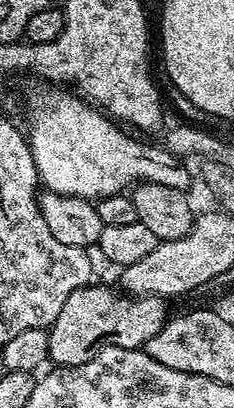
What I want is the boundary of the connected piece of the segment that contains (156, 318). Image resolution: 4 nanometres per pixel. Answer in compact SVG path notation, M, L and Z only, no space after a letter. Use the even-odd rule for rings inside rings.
M91 283L72 291L72 295L68 295L64 302L64 307L60 307L60 315L56 315L54 322L48 326L49 360L54 361L55 366L88 363L88 359L108 347L142 349L148 339L152 339L152 335L156 335L156 331L166 325L167 302L161 296L121 297L116 290L102 284L106 283Z

